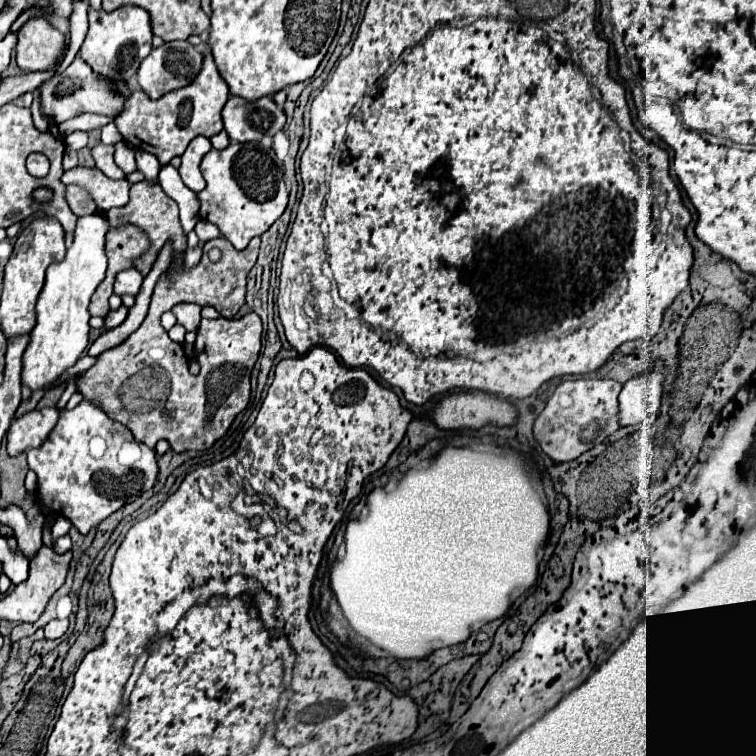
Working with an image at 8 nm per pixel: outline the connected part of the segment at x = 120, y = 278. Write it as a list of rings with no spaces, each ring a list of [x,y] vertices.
[[[135,268],[123,270],[115,276],[115,294],[119,294],[119,296],[123,296],[123,294],[137,296],[137,292],[141,288],[141,282],[143,282],[143,276]]]

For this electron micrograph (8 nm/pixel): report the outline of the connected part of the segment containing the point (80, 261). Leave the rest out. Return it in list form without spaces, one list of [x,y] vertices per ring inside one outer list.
[[[89,214],[77,220],[75,238],[71,248],[61,262],[47,268],[45,286],[37,300],[37,326],[31,330],[31,342],[23,354],[23,384],[31,390],[45,388],[55,382],[69,366],[77,362],[81,352],[89,344],[89,300],[97,286],[105,278],[107,256],[105,256],[105,236],[109,232],[109,222],[103,214]]]

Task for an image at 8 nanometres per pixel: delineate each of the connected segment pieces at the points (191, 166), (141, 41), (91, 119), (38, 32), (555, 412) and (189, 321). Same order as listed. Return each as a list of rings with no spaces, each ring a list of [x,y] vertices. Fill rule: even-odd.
[[[197,136],[185,150],[185,154],[181,156],[181,168],[179,174],[185,182],[185,186],[193,192],[201,192],[205,188],[205,180],[201,176],[199,164],[203,160],[203,156],[211,150],[211,142],[205,136]]]
[[[123,6],[115,12],[105,10],[93,10],[88,14],[89,28],[87,38],[79,50],[79,56],[93,68],[93,72],[103,74],[103,78],[109,78],[113,82],[121,80],[129,84],[131,90],[137,90],[135,74],[139,70],[139,64],[143,58],[151,52],[151,24],[149,14],[137,6]]]
[[[85,113],[59,124],[58,132],[62,137],[66,137],[75,131],[88,132],[96,128],[102,128],[109,122],[113,122],[114,118],[101,114]]]
[[[29,18],[17,32],[15,58],[25,72],[49,70],[63,50],[63,34],[45,18]]]
[[[585,378],[561,382],[533,424],[533,436],[539,442],[541,450],[555,462],[569,462],[573,458],[579,458],[593,446],[601,444],[609,434],[613,434],[619,428],[617,422],[619,392],[621,384],[615,380]]]
[[[179,304],[173,308],[173,314],[177,316],[177,322],[187,330],[197,330],[201,322],[201,306],[197,304]]]

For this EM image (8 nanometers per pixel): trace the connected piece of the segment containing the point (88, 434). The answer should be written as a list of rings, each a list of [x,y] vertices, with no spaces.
[[[87,400],[73,410],[61,410],[61,420],[45,444],[29,450],[27,460],[37,474],[39,504],[69,518],[81,534],[87,534],[107,516],[139,498],[155,484],[159,474],[155,450],[135,442],[123,424],[111,420]]]

